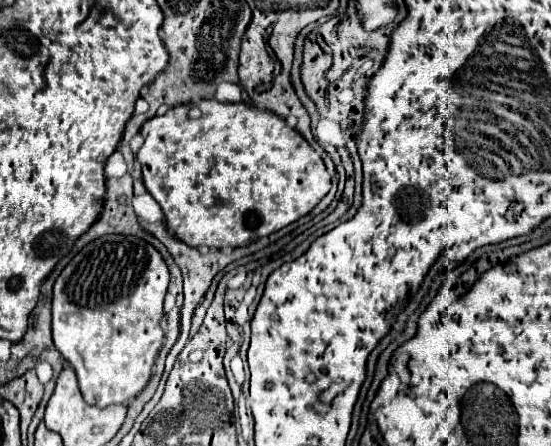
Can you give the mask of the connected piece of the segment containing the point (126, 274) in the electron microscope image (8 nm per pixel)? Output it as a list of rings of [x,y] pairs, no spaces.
[[[103,235],[95,241],[91,241],[89,245],[85,245],[71,261],[69,265],[61,271],[61,275],[55,281],[53,287],[53,341],[57,351],[71,363],[71,367],[77,373],[79,379],[79,389],[83,393],[83,399],[89,405],[95,407],[107,407],[113,403],[127,403],[129,399],[133,399],[137,393],[141,393],[141,389],[147,385],[151,371],[153,371],[153,363],[155,363],[155,355],[159,353],[161,345],[163,345],[163,299],[167,293],[167,285],[169,285],[169,269],[163,261],[163,257],[159,255],[159,251],[149,245],[147,241],[139,239],[139,237],[129,237],[129,235]]]

